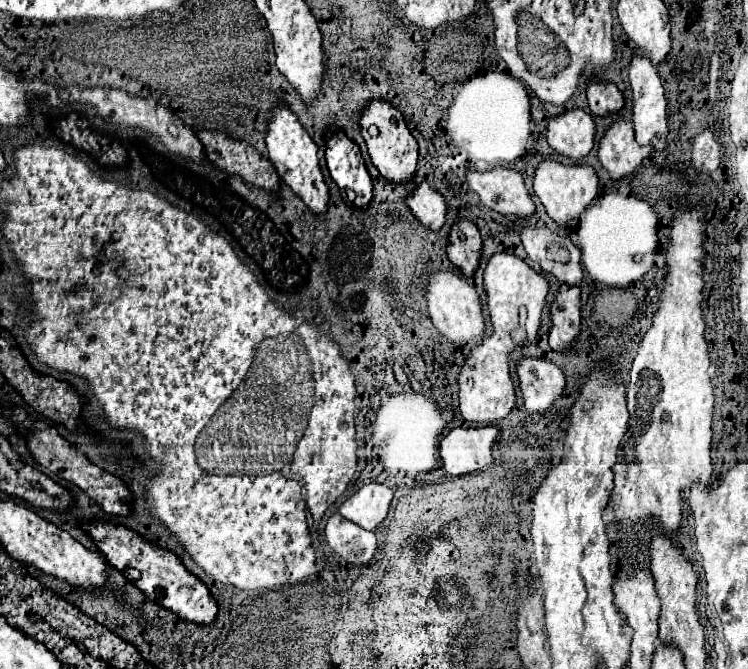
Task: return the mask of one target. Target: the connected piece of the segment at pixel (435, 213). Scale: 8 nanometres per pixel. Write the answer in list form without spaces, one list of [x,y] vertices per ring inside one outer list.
[[[419,183],[407,197],[405,205],[409,207],[411,215],[417,217],[427,229],[439,231],[441,225],[445,223],[445,201],[443,197],[429,187],[429,183]]]

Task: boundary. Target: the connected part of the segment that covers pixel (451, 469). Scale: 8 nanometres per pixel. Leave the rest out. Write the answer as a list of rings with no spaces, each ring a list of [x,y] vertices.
[[[457,427],[443,437],[439,457],[449,475],[465,475],[493,465],[491,445],[497,437],[495,427]]]

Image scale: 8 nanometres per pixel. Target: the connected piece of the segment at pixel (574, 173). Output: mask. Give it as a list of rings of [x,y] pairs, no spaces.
[[[539,161],[535,167],[535,177],[533,177],[533,191],[543,203],[547,215],[557,223],[557,225],[567,225],[571,219],[579,217],[579,213],[593,201],[597,195],[599,179],[593,171],[593,167],[585,163],[575,163],[575,165],[563,165],[559,161]]]

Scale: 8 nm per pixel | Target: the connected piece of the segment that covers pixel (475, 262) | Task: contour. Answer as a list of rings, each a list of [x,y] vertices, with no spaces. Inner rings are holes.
[[[457,219],[453,223],[449,231],[447,257],[467,277],[477,271],[481,257],[481,237],[475,223],[471,223],[469,219]]]

